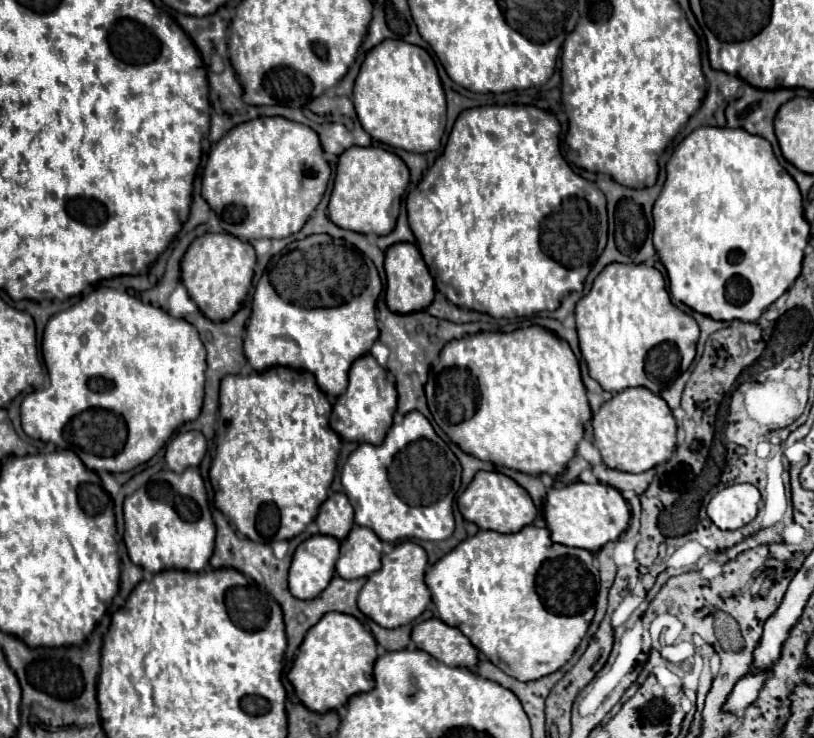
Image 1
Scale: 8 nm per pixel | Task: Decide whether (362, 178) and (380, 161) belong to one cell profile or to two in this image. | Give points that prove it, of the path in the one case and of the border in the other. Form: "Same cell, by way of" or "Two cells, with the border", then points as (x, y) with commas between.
Same cell, by way of (369, 168)

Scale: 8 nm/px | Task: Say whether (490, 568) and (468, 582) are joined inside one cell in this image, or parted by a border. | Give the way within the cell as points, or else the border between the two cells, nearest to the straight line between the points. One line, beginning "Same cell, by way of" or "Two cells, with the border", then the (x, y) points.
Same cell, by way of (481, 576)

